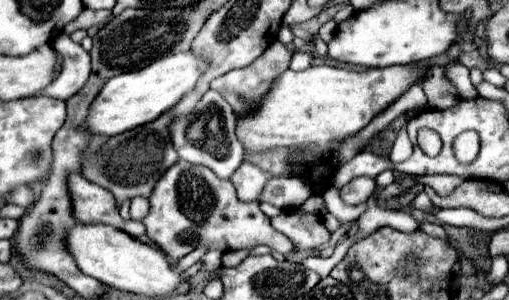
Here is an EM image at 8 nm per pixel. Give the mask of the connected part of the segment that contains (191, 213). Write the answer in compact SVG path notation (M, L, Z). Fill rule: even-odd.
M179 160L177 164L173 164L155 184L151 196L149 196L149 214L143 218L143 224L147 228L147 236L171 258L171 260L179 260L185 254L189 254L191 250L195 250L197 246L207 246L209 250L241 250L241 248L251 248L251 246L259 246L259 244L267 244L273 250L281 252L281 254L289 254L295 250L295 244L283 236L281 232L277 232L269 218L259 210L257 202L241 202L235 194L235 188L231 184L231 180L221 180L217 178L209 168L205 166L195 166L195 164L187 164L185 160Z

